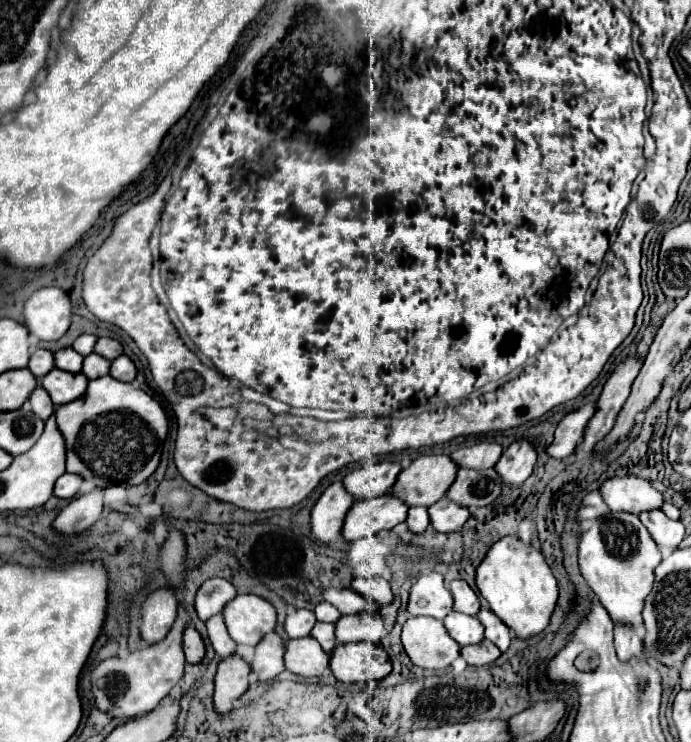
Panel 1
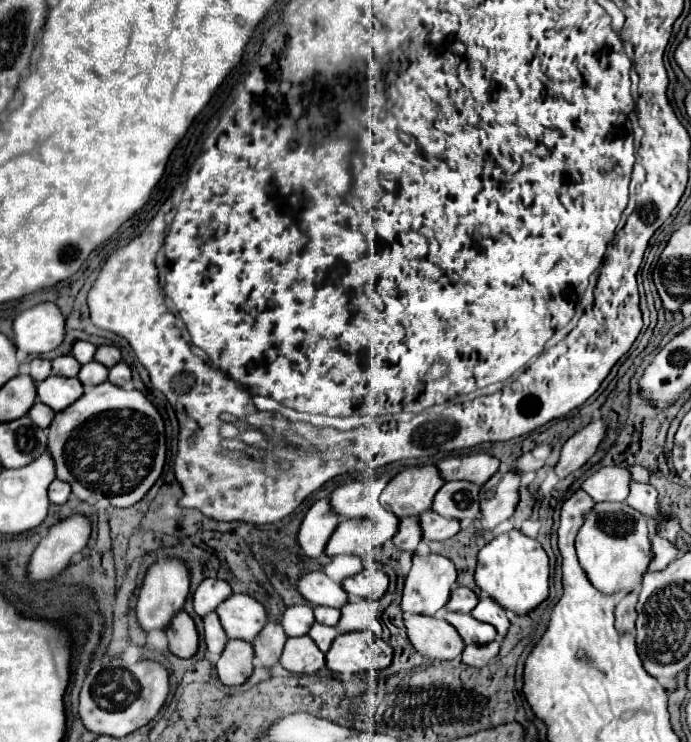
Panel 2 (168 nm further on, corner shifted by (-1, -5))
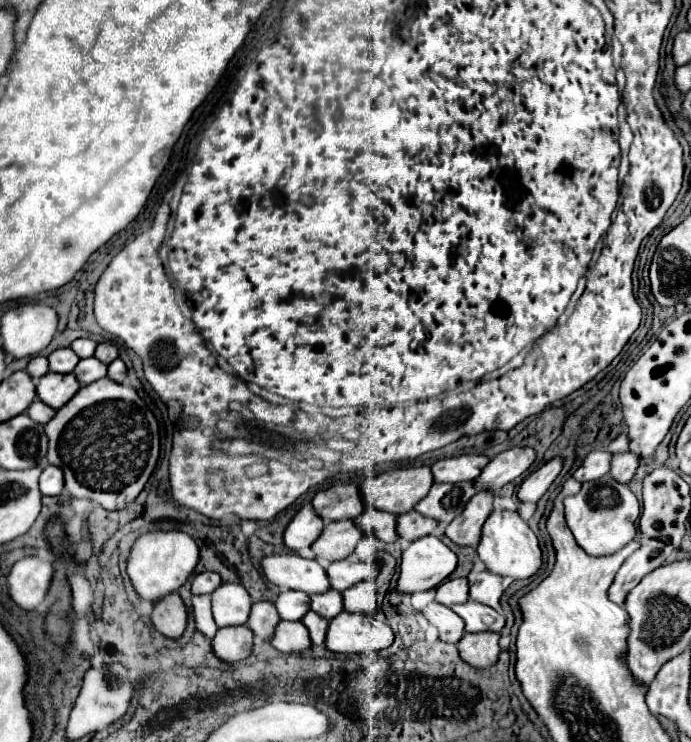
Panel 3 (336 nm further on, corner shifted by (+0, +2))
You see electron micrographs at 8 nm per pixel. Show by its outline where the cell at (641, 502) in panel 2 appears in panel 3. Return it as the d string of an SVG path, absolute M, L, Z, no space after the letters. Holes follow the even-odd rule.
M620 453L620 455L614 455L610 475L622 485L630 485L630 481L636 475L636 469L638 469L638 457L632 453Z

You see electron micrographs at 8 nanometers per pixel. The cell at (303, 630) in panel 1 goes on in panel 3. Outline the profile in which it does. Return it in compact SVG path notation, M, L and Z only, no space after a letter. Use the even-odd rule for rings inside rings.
M284 591L274 605L284 621L300 621L310 611L310 597L302 591Z

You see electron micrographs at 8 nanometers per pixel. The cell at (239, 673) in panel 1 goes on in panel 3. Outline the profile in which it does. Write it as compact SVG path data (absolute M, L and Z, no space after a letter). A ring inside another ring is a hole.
M242 625L218 629L218 633L212 641L214 655L228 665L240 663L240 661L248 659L252 653L252 637L254 637L252 631Z

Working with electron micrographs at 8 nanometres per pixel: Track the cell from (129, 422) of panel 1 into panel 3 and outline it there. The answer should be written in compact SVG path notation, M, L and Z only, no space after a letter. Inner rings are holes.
M108 377L82 387L46 423L48 463L64 471L72 497L86 497L108 511L132 503L150 479L160 453L160 431L154 413L134 387Z

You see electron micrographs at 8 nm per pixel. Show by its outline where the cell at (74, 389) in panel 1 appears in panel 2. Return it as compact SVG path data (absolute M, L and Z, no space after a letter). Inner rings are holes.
M49 376L47 380L37 384L37 396L43 404L59 412L71 406L79 396L83 396L83 386L79 384L79 378Z

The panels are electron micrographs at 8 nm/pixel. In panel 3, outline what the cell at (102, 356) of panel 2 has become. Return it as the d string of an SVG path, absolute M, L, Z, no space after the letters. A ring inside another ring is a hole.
M100 343L100 345L96 347L94 357L108 365L108 363L112 363L112 361L118 357L118 349L116 349L116 345L112 345L112 343Z

